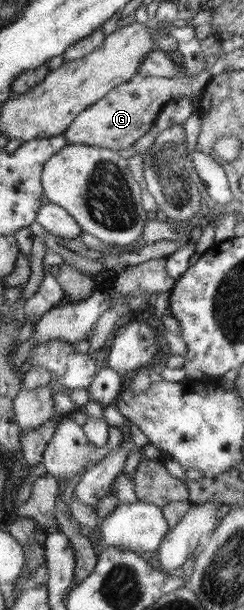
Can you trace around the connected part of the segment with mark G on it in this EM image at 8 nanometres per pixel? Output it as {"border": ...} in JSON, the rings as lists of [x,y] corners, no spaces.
{"border":[[[204,68],[195,76],[186,76],[182,72],[172,78],[143,77],[136,74],[128,82],[115,86],[104,98],[80,112],[63,135],[67,144],[84,143],[115,151],[128,148],[152,128],[159,112],[170,100],[178,96],[188,96],[190,99],[200,96],[208,82],[211,82],[211,77],[211,72]]]}

